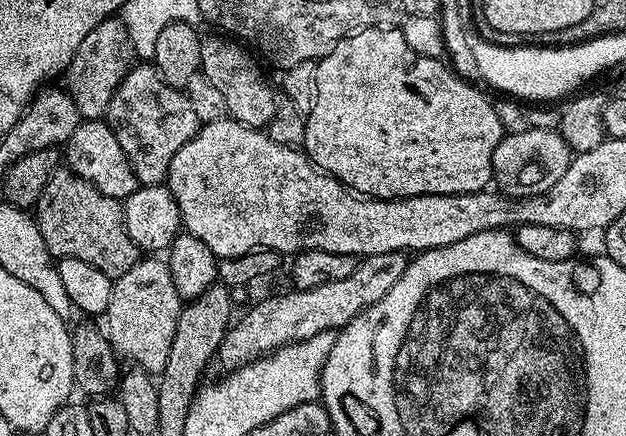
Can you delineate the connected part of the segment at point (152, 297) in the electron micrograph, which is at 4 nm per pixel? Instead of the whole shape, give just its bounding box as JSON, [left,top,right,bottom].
[105,258,181,373]

